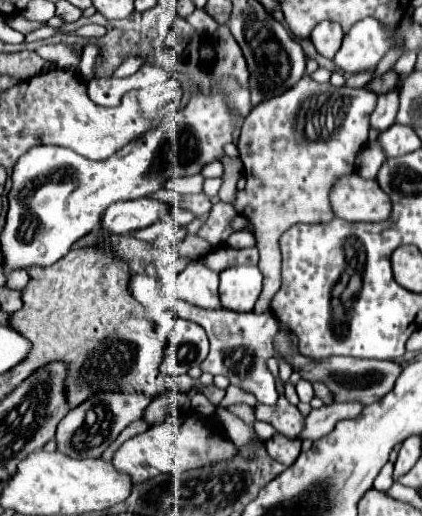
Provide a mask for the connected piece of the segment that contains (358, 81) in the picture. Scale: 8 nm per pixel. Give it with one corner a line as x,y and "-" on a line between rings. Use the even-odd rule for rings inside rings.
374,71
356,73
356,75
352,75
352,77
346,81
346,85
348,85
348,87
364,87
368,81
372,81
372,77
374,77

